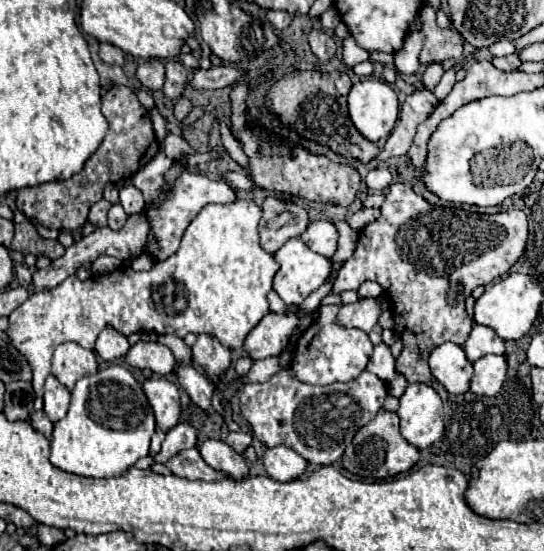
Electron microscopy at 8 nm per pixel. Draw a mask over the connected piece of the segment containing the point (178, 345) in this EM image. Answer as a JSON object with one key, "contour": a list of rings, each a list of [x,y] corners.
{"contour":[[[163,334],[163,336],[157,338],[157,342],[169,346],[171,352],[173,352],[173,356],[175,356],[179,362],[183,362],[183,360],[191,360],[191,348],[189,348],[189,346],[187,346],[179,336]]]}

